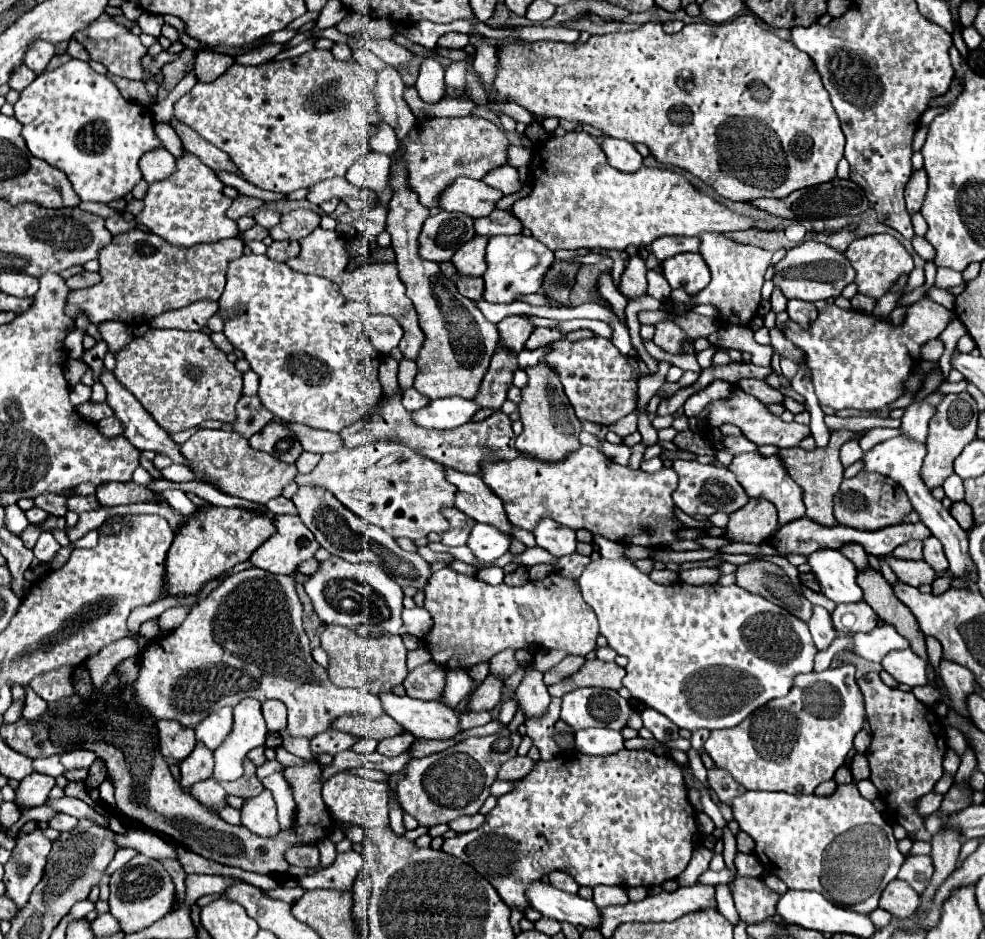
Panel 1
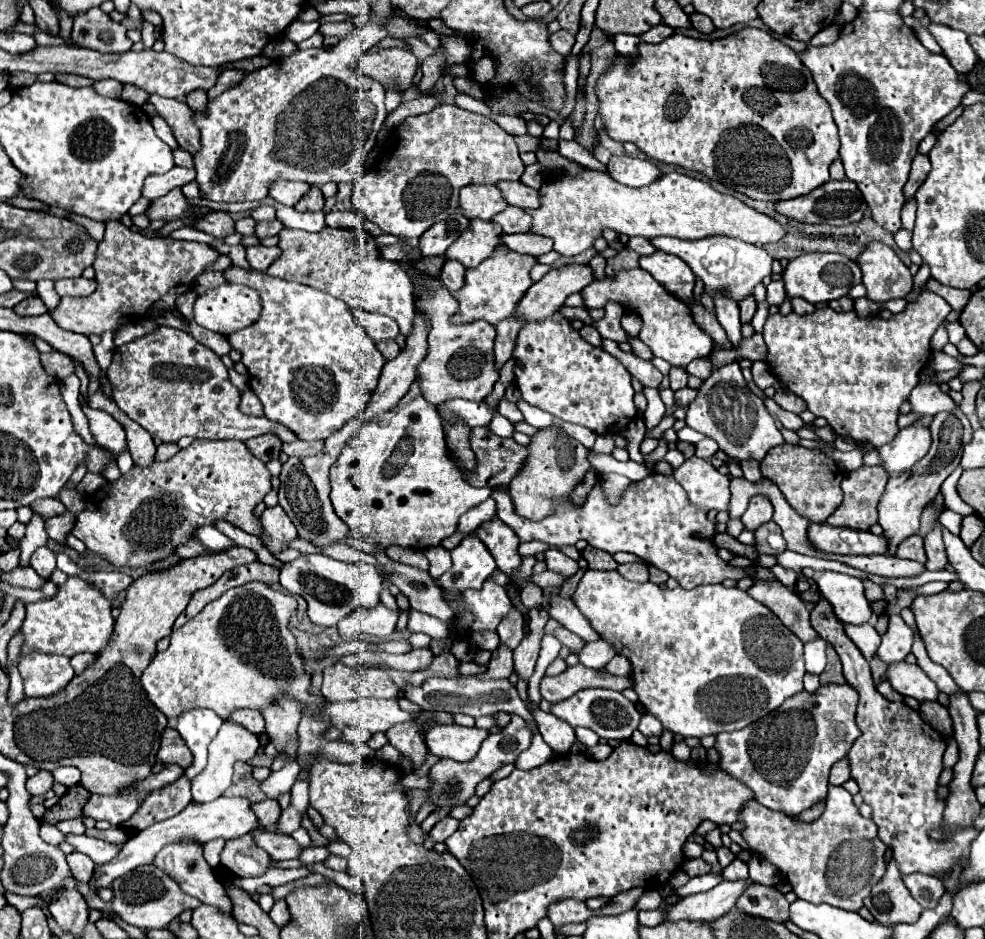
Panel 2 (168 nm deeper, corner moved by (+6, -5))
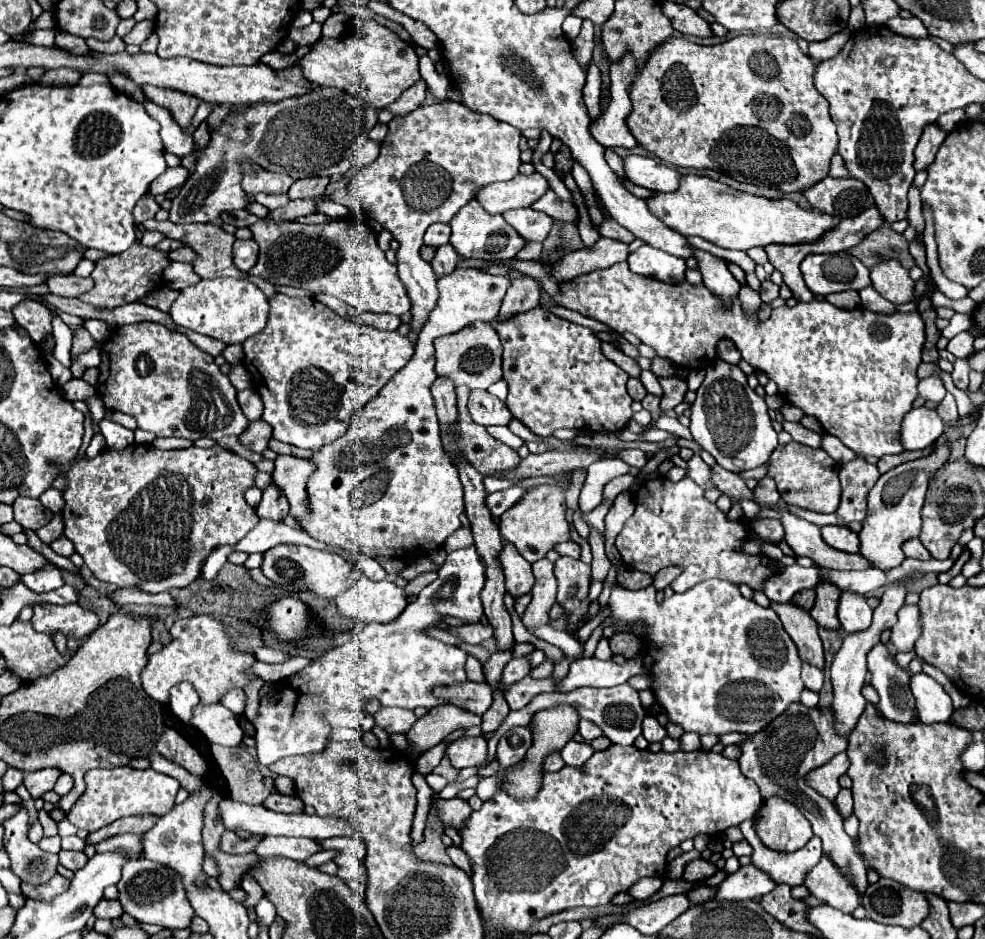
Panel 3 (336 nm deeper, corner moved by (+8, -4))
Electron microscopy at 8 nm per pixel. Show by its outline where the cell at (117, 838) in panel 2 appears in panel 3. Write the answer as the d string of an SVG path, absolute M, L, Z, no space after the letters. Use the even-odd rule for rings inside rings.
M118 834L114 838L106 838L98 844L96 852L128 852L128 856L136 858L140 854L140 838L134 834Z

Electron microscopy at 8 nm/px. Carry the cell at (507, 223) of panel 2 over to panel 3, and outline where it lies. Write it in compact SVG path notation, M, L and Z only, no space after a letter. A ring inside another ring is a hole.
M516 208L516 210L506 210L504 220L526 240L532 242L544 242L552 228L552 218L544 212L536 212L532 208Z

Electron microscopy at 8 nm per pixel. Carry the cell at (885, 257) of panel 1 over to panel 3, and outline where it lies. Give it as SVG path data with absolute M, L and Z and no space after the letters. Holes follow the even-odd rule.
M888 258L870 268L872 288L892 304L910 302L914 296L914 280L896 258Z

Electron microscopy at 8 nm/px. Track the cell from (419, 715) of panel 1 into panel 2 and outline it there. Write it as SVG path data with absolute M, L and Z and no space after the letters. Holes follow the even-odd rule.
M426 723L424 739L432 755L454 759L454 761L468 761L476 757L480 743L488 737L486 729L478 727L460 727L460 725L440 725L440 723Z

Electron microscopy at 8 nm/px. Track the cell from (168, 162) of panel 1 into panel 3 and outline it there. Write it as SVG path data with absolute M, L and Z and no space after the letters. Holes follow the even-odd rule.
M176 166L176 168L168 168L162 176L158 176L152 184L150 184L150 194L166 194L172 188L178 188L186 182L188 178L188 170L184 166Z

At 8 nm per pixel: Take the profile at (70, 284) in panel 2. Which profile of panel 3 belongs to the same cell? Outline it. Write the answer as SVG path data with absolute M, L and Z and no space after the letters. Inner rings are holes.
M76 274L52 276L52 278L48 278L46 284L48 284L48 290L58 296L80 296L80 294L92 290L92 286L94 286L92 278L78 278Z

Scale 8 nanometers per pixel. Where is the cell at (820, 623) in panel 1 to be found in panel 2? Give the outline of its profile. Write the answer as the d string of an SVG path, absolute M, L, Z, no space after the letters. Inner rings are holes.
M814 639L804 645L804 659L806 659L806 673L820 675L826 667L826 641Z

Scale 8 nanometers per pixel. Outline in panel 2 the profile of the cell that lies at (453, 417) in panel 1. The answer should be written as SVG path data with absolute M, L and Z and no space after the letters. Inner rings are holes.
M450 399L440 405L440 415L444 421L462 421L468 427L484 427L496 415L496 409L486 401L468 401L468 399Z

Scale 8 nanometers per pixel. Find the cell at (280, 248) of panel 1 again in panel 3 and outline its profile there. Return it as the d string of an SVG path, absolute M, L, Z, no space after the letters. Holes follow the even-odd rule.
M236 240L234 242L234 264L236 268L248 272L258 262L258 242L256 240Z

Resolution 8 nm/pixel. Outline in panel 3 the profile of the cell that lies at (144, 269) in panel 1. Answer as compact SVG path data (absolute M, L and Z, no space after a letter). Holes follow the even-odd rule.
M136 240L126 252L106 256L96 262L94 272L90 274L90 278L94 280L94 288L88 294L82 294L80 300L96 308L108 308L108 310L130 302L138 302L140 298L144 298L146 294L150 294L154 288L160 286L162 270L172 262L168 254L170 252L160 252L158 248L146 248L140 240Z

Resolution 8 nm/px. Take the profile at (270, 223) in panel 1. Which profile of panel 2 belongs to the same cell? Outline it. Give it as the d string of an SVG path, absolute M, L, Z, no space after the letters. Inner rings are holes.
M260 205L250 213L256 221L272 221L276 217L276 209L272 205Z

